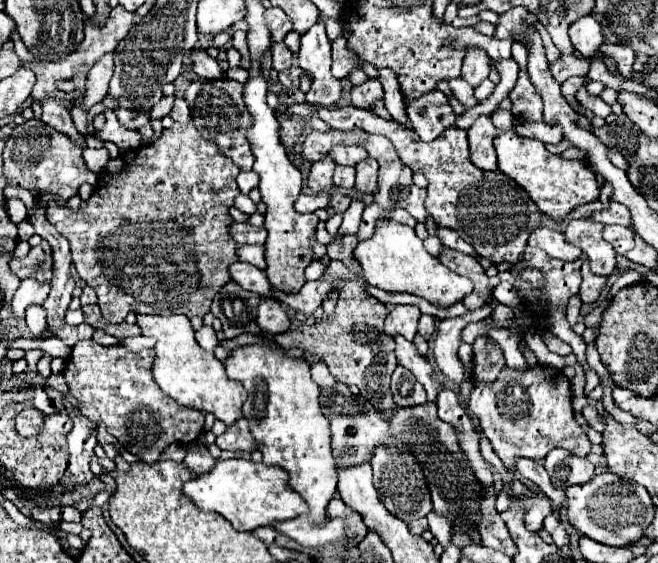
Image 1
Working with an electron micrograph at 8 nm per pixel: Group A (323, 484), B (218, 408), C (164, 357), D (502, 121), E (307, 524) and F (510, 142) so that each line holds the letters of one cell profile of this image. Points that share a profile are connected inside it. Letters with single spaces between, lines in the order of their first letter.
A E
B C
D
F

